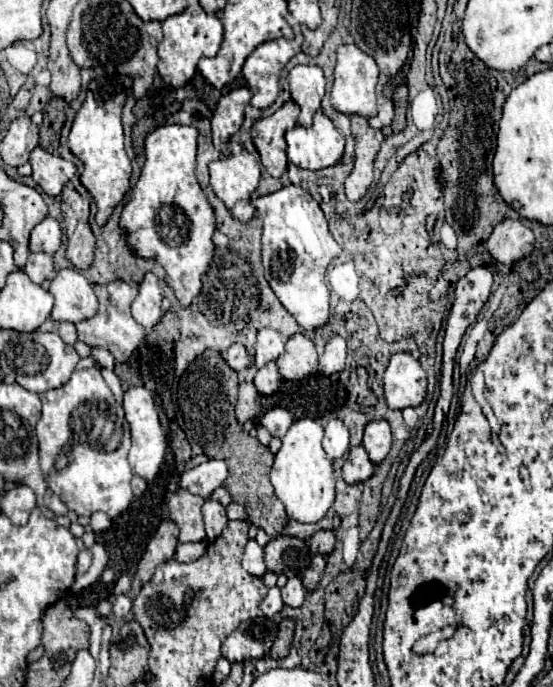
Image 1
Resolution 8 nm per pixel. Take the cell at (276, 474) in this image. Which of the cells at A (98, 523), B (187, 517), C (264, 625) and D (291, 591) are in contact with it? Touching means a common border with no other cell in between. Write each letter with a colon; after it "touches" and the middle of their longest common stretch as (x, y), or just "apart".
A: apart
B: apart
C: apart
D: apart

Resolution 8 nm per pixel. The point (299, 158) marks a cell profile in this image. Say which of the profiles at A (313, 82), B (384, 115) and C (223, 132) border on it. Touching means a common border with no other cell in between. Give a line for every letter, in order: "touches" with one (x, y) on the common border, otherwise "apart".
A: touches (311, 123)
B: apart
C: apart

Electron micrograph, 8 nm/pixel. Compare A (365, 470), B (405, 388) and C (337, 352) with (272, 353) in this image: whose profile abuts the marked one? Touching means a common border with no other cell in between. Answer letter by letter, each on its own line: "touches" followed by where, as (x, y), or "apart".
A: apart
B: apart
C: apart

